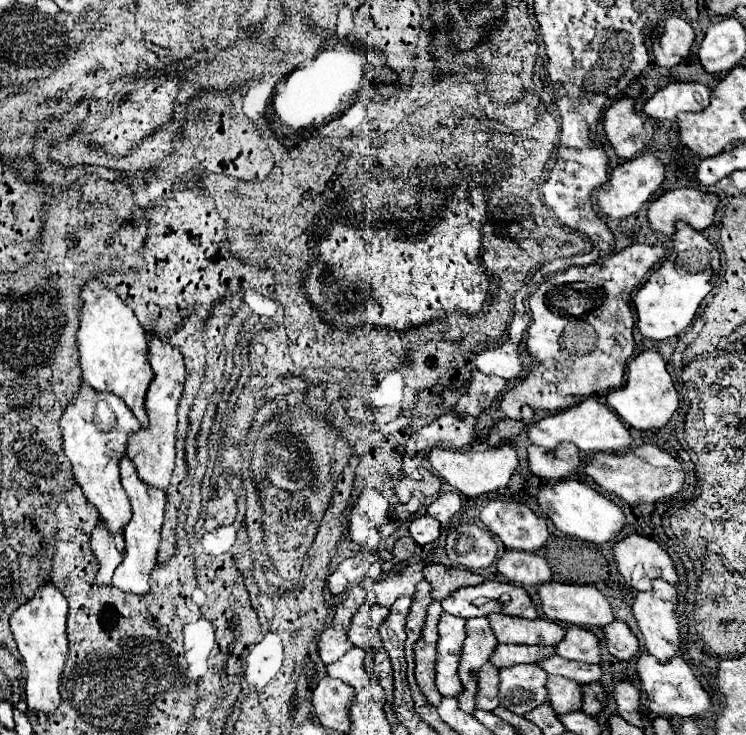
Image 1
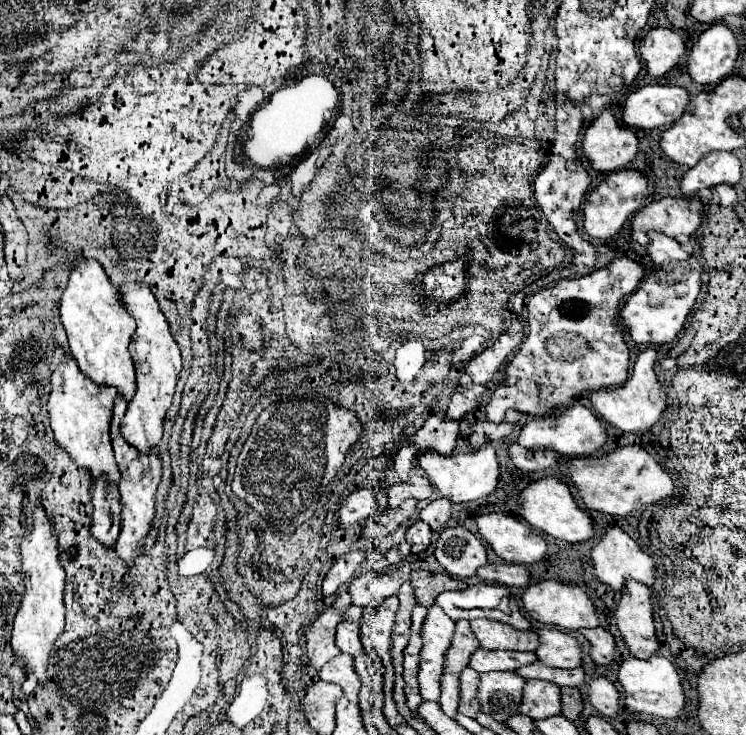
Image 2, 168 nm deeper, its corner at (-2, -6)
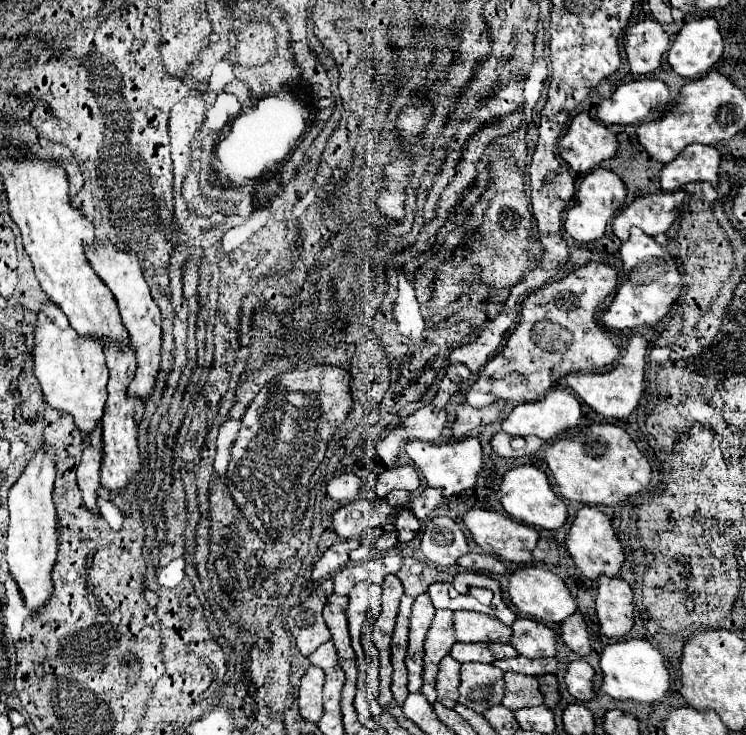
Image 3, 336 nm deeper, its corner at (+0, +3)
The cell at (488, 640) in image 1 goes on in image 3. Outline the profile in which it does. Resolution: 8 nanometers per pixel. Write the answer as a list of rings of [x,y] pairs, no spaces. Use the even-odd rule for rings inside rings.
[[[435,611],[435,617],[427,631],[421,693],[427,697],[429,703],[435,703],[435,669],[455,643],[455,631],[451,629],[451,615],[453,611]]]

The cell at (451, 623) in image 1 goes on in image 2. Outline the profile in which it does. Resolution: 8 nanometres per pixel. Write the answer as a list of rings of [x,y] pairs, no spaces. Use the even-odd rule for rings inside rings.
[[[441,606],[429,608],[423,624],[423,650],[419,670],[419,690],[425,700],[439,700],[441,696],[441,672],[445,666],[445,654],[455,634],[455,622],[441,610]]]

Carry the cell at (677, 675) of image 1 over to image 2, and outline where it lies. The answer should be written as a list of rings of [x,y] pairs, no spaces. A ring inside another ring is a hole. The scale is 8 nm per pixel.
[[[627,658],[627,662],[621,662],[619,668],[619,684],[623,686],[623,698],[625,706],[649,716],[663,716],[663,718],[675,718],[679,710],[685,708],[685,694],[679,680],[677,670],[669,660],[663,658],[651,658],[651,660],[637,660]]]

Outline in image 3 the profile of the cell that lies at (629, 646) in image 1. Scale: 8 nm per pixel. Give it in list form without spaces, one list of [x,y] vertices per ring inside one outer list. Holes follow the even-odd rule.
[[[573,613],[573,617],[565,619],[559,623],[561,629],[561,639],[563,643],[575,651],[577,655],[589,655],[591,651],[591,641],[589,641],[589,633],[585,627],[585,619],[581,613]]]

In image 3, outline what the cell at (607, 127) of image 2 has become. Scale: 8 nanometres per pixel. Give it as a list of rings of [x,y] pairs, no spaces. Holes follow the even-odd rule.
[[[579,113],[565,137],[559,141],[559,155],[579,175],[585,175],[601,161],[607,161],[617,151],[615,135],[587,113]]]

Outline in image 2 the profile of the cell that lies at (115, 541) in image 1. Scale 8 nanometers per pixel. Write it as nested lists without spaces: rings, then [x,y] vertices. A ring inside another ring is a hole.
[[[105,480],[93,482],[93,524],[91,524],[91,536],[101,542],[107,548],[113,548],[117,544],[119,532],[121,532],[121,500],[117,498],[119,492],[107,490]]]

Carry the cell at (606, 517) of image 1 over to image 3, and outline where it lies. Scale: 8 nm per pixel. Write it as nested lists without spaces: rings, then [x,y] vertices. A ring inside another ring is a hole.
[[[519,465],[515,469],[509,469],[499,483],[497,489],[497,499],[501,501],[503,509],[507,515],[511,515],[513,519],[533,525],[533,527],[541,527],[541,529],[559,529],[565,521],[567,521],[567,509],[561,497],[557,497],[547,481],[547,475],[533,467],[533,465]]]

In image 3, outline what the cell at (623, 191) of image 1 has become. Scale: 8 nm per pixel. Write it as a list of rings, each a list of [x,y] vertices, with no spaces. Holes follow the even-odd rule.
[[[603,167],[593,169],[579,183],[579,191],[575,195],[575,205],[567,211],[563,231],[579,243],[589,243],[589,241],[601,239],[603,233],[605,233],[607,223],[627,205],[625,197],[627,197],[625,185],[613,171],[603,169]]]

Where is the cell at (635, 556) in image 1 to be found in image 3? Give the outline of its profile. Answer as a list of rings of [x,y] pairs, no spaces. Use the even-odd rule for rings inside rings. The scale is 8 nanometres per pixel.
[[[581,507],[565,535],[565,545],[569,555],[575,561],[575,567],[587,577],[597,579],[599,575],[615,577],[619,575],[619,567],[625,561],[623,547],[619,545],[619,539],[611,527],[611,521],[607,515],[603,515],[597,507]]]

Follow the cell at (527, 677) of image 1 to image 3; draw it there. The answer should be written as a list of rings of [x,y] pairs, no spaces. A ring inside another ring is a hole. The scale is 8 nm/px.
[[[463,663],[461,665],[461,685],[459,703],[483,713],[503,699],[503,671],[487,663]]]

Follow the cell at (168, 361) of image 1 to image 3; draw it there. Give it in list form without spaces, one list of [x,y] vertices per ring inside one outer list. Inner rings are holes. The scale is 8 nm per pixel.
[[[95,239],[91,245],[85,247],[85,255],[87,255],[91,267],[95,269],[95,273],[103,279],[103,283],[107,283],[113,297],[117,299],[117,305],[119,305],[119,311],[123,317],[123,325],[129,331],[129,337],[131,337],[135,353],[137,353],[137,371],[135,371],[133,381],[129,383],[127,393],[131,393],[131,397],[141,397],[143,401],[147,401],[153,391],[153,385],[155,385],[155,375],[159,371],[161,313],[159,313],[159,307],[155,305],[155,301],[151,299],[151,293],[147,289],[137,255],[135,255],[135,251],[115,249],[109,239]]]

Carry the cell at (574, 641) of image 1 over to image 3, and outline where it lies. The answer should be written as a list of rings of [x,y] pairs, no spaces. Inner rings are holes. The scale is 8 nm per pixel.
[[[517,619],[513,625],[511,645],[513,649],[529,659],[555,657],[555,633],[547,625],[533,619]]]

